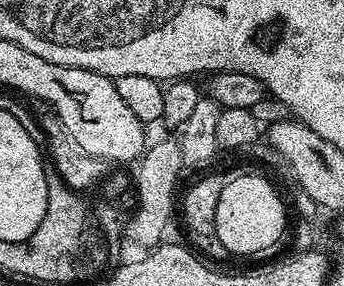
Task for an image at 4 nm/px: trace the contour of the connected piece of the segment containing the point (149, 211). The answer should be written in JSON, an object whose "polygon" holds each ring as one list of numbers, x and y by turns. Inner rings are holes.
{"polygon":[[177,137,166,138,158,142,143,153,136,163,138,171,132,174,132,186,138,189,138,211,133,212,128,223,128,234,134,237,142,248,153,248,163,241,162,233,170,222,170,217,176,214,176,194,174,198,174,185,178,177,184,174,182,165,182,152]]}

